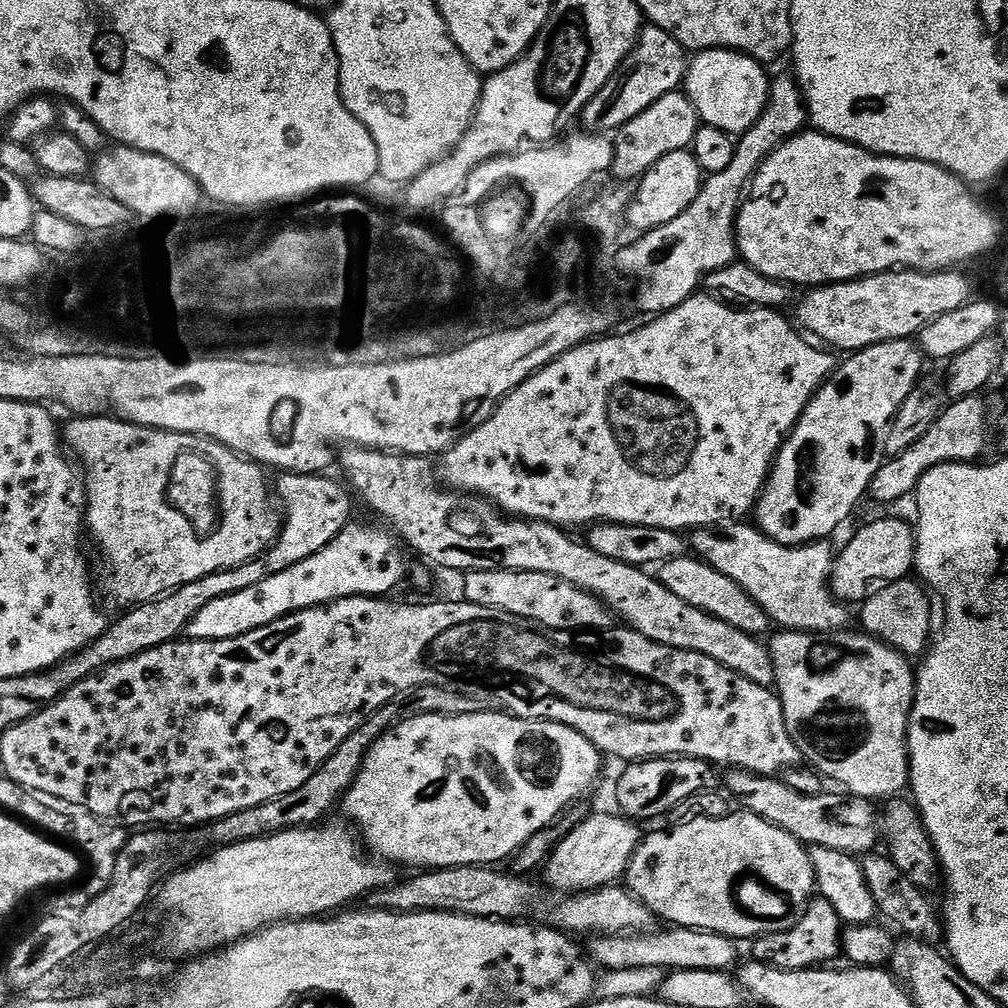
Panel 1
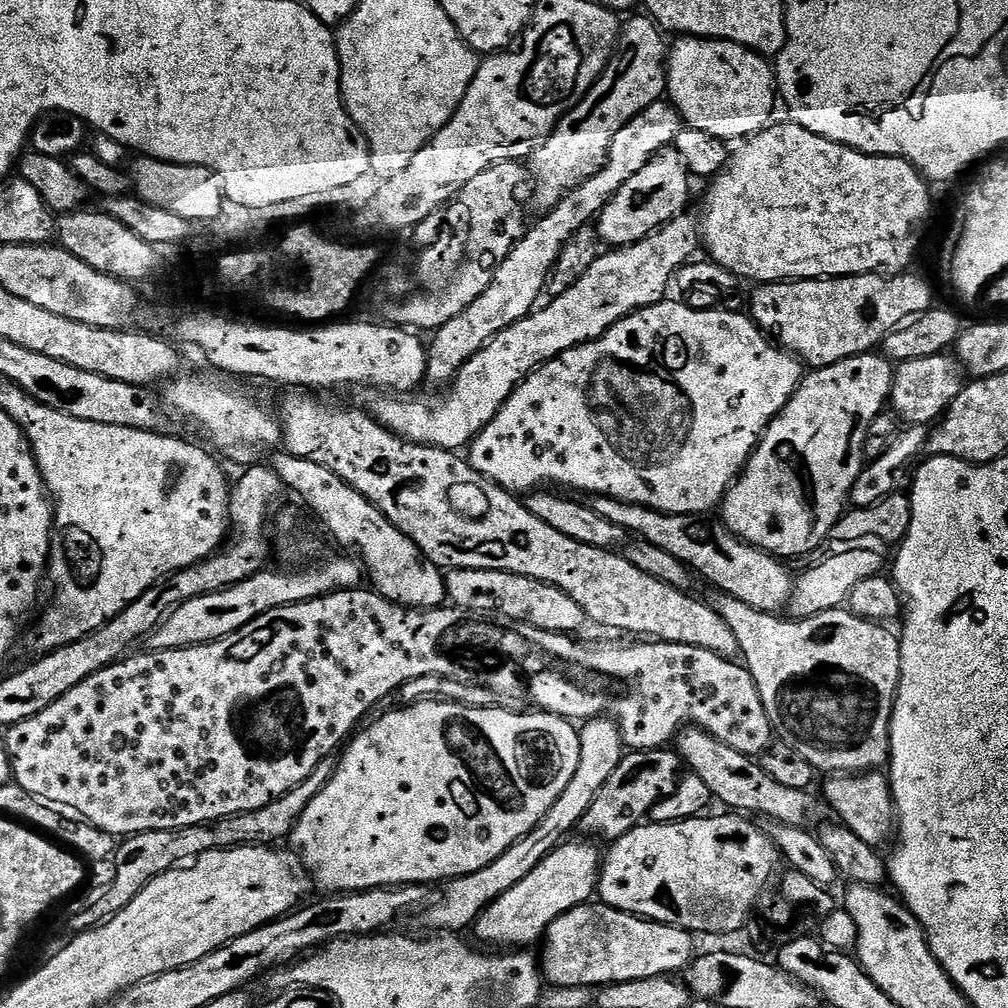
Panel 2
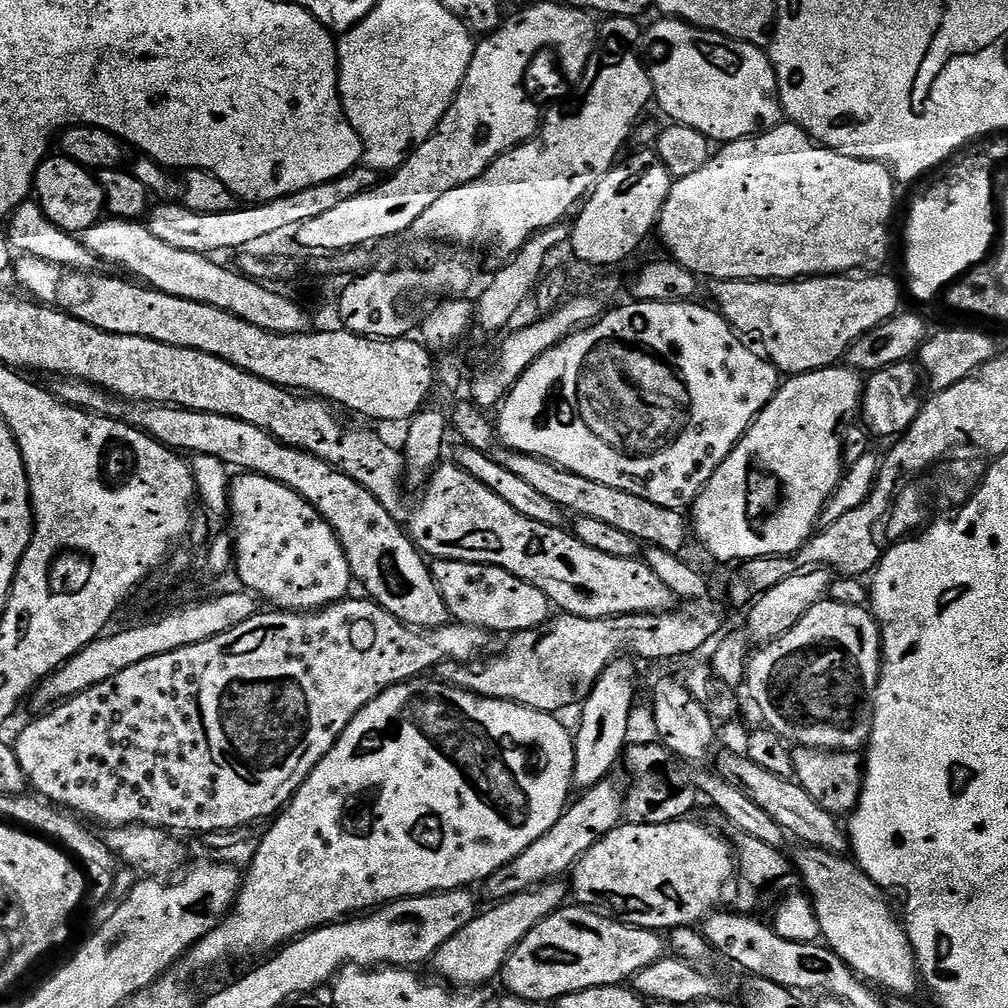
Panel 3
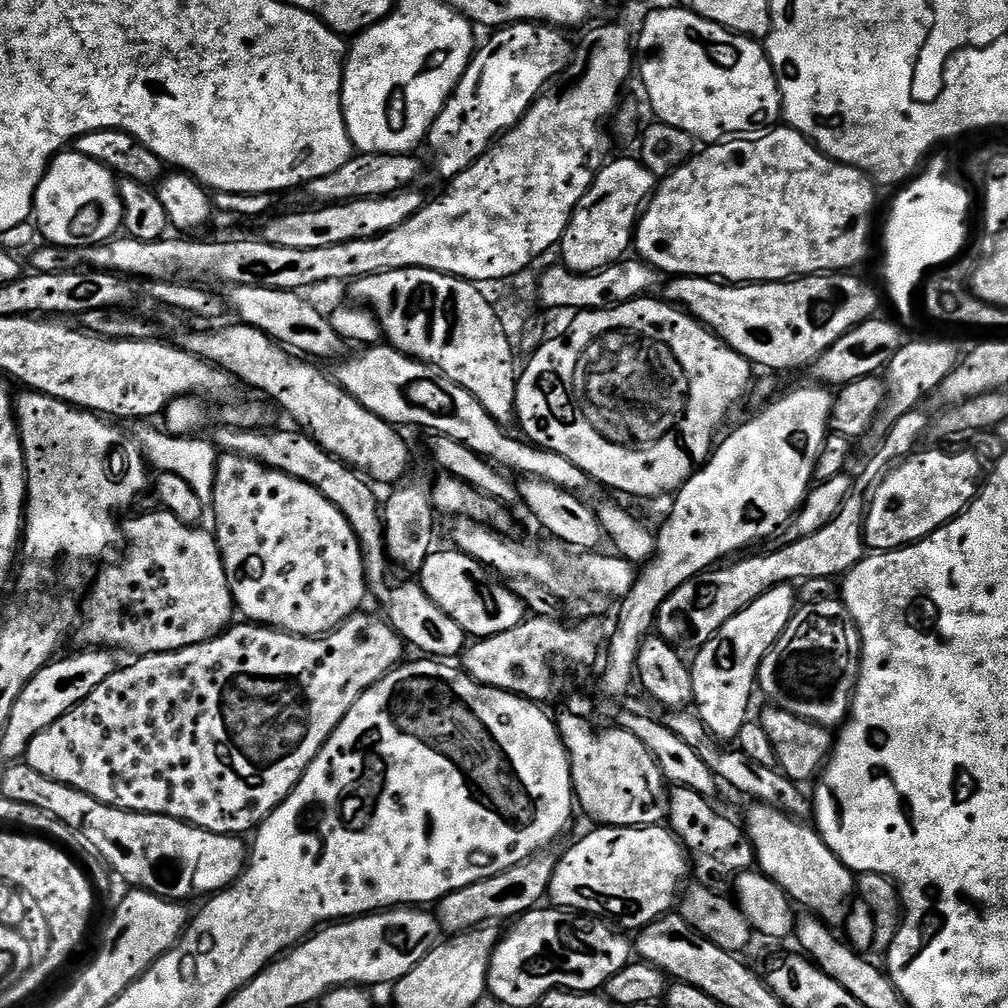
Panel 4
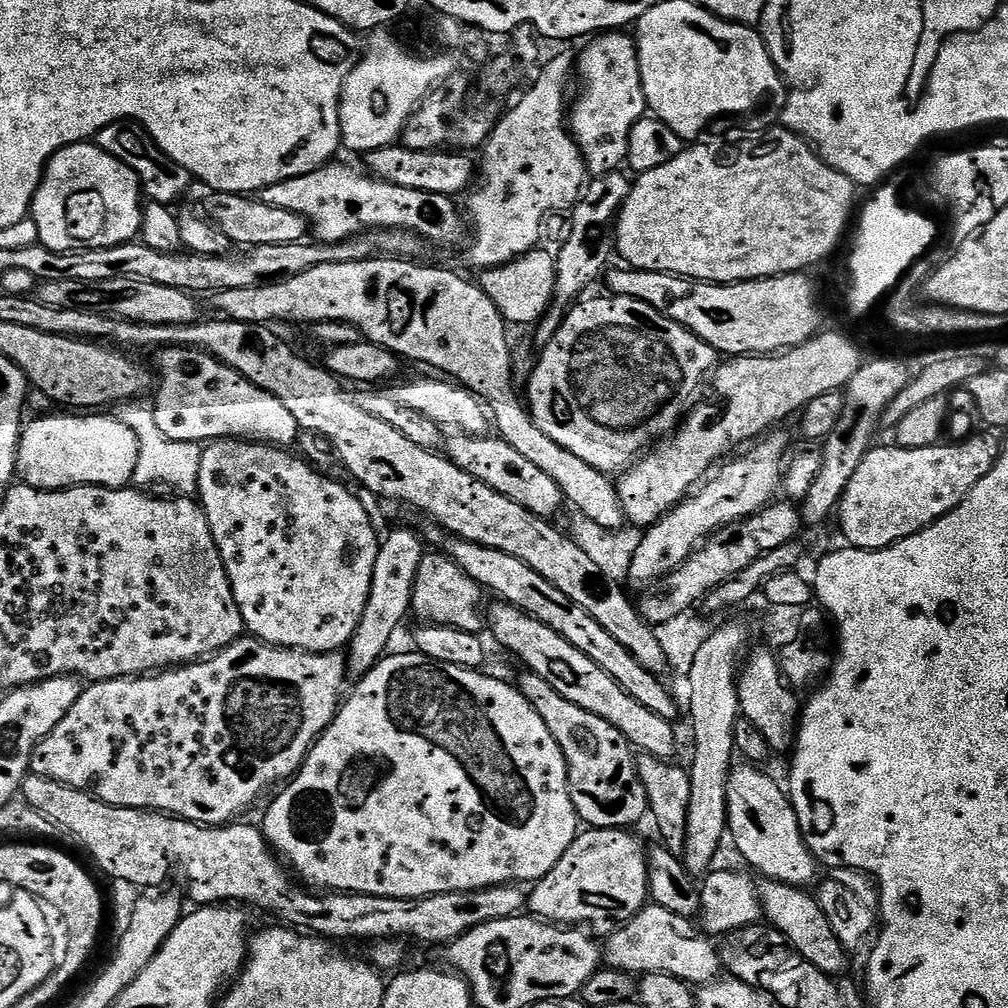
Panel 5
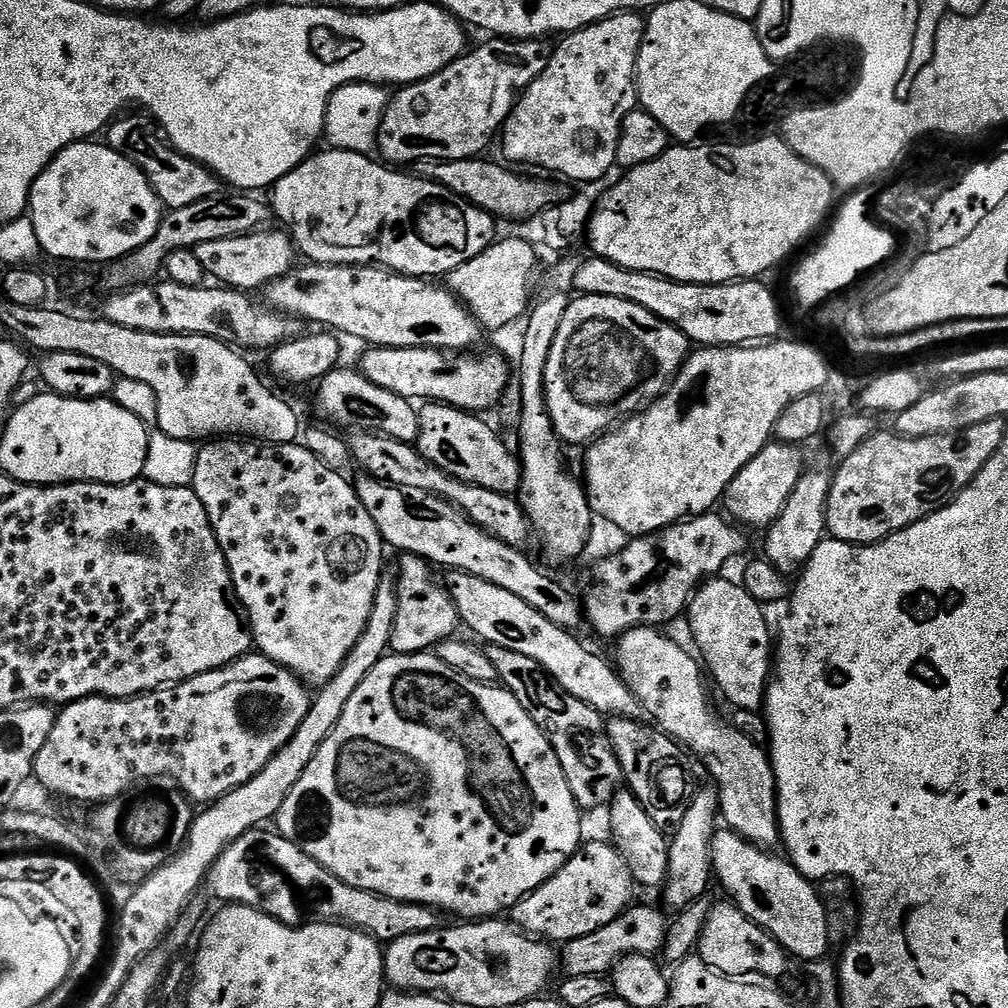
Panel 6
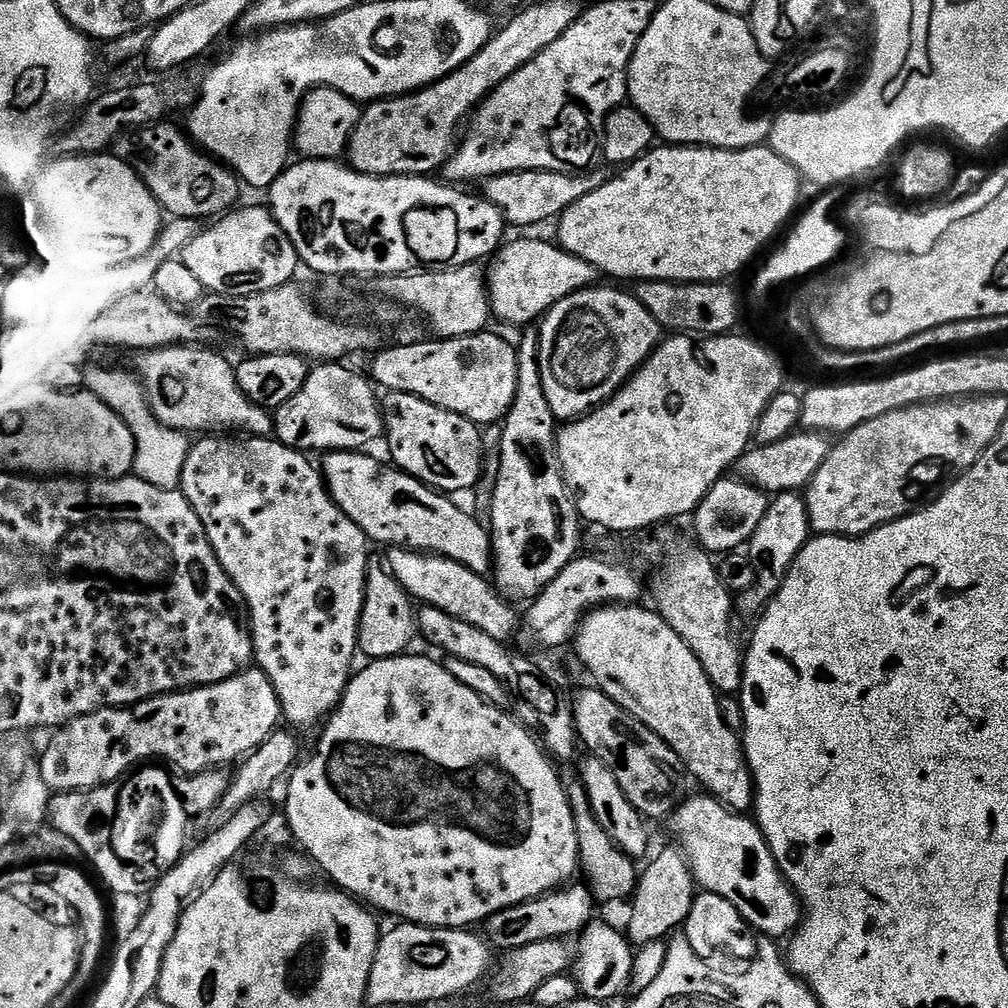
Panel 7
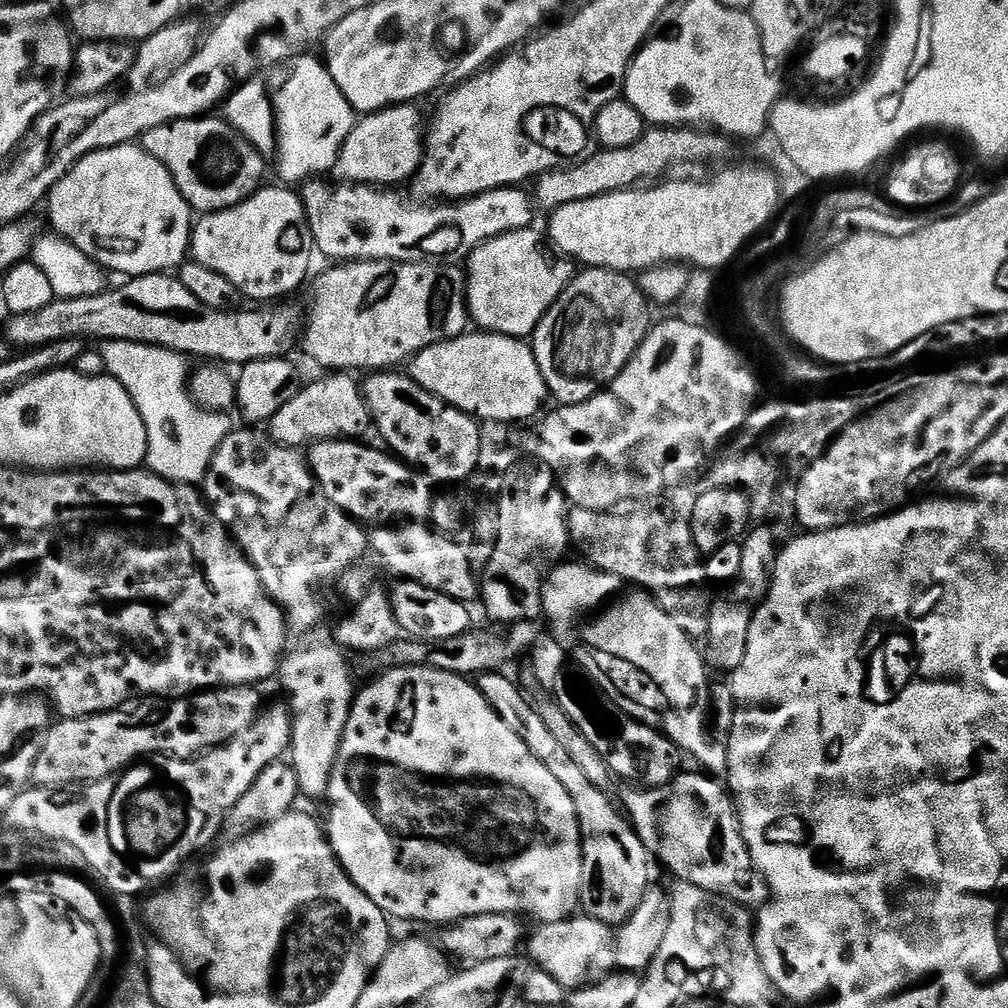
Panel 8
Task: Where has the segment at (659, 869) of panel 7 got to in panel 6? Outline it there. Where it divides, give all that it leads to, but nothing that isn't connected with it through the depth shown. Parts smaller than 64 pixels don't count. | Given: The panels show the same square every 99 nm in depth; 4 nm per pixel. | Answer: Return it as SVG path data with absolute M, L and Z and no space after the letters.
M715 787L704 788L684 809L680 825L671 833L668 845L668 879L662 889L664 900L673 910L688 907L701 899L708 888L712 872L712 837L718 831L718 792Z

